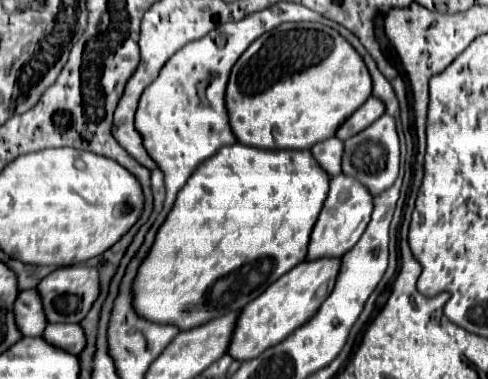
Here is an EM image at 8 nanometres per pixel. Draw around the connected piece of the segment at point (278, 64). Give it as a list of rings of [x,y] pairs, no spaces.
[[[283,23],[283,25],[275,27],[273,31],[255,39],[251,43],[251,47],[241,55],[241,59],[237,59],[237,63],[231,69],[231,77],[229,77],[227,91],[225,91],[225,107],[227,107],[231,131],[241,145],[249,145],[249,147],[257,147],[257,149],[311,149],[315,143],[333,137],[337,127],[353,111],[357,111],[369,99],[369,95],[371,95],[371,77],[369,77],[369,71],[367,71],[363,59],[355,53],[355,49],[335,29],[325,27],[321,23]]]

